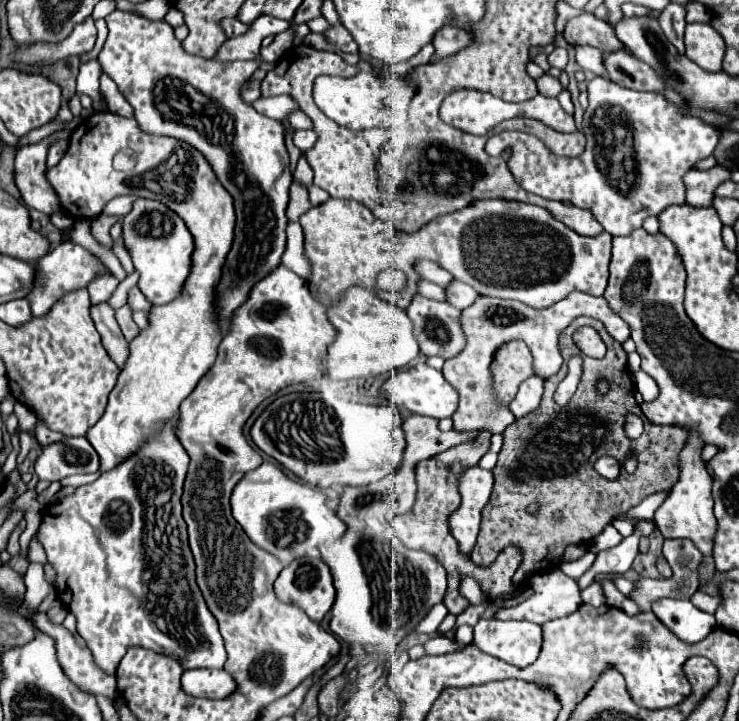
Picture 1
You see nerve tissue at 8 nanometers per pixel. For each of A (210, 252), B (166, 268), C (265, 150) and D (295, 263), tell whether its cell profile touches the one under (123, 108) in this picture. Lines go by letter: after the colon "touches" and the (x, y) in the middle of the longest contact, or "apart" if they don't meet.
A: touches (118, 114)
B: apart
C: touches (120, 92)
D: apart

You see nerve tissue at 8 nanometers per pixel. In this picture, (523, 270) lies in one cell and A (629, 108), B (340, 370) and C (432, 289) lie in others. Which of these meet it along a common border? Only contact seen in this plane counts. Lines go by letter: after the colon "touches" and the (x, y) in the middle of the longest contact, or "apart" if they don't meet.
A: touches (609, 233)
B: touches (341, 297)
C: touches (417, 287)

